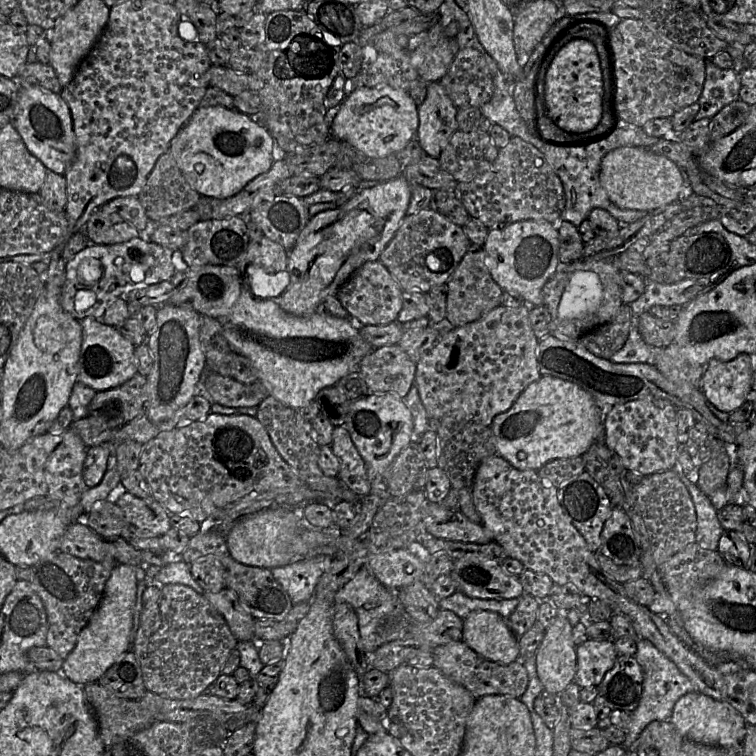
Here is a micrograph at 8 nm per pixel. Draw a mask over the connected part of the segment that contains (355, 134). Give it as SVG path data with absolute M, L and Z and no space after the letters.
M359 86L350 91L337 108L329 125L331 135L365 155L385 158L404 149L416 137L419 125L418 106L410 95L391 86Z

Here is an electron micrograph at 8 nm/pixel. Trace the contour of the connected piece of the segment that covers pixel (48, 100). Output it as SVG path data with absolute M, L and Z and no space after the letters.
M20 87L12 123L28 151L47 170L65 175L75 157L76 142L72 115L60 94L40 87Z

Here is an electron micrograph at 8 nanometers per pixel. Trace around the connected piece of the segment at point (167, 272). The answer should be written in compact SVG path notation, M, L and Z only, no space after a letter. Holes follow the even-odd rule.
M140 234L140 237L135 237L122 243L110 245L89 243L66 262L60 303L66 312L79 321L86 317L101 320L105 310L114 300L119 297L125 297L125 294L133 290L168 280L173 276L179 265L182 265L180 264L180 250L174 251L154 243L142 234ZM93 265L97 265L100 269L100 277L96 282L93 281L93 275L91 275Z

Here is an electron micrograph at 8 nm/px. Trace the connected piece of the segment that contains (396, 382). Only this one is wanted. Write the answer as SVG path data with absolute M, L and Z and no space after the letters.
M397 344L384 345L365 356L356 371L365 380L370 393L393 393L404 398L415 382L416 365Z

